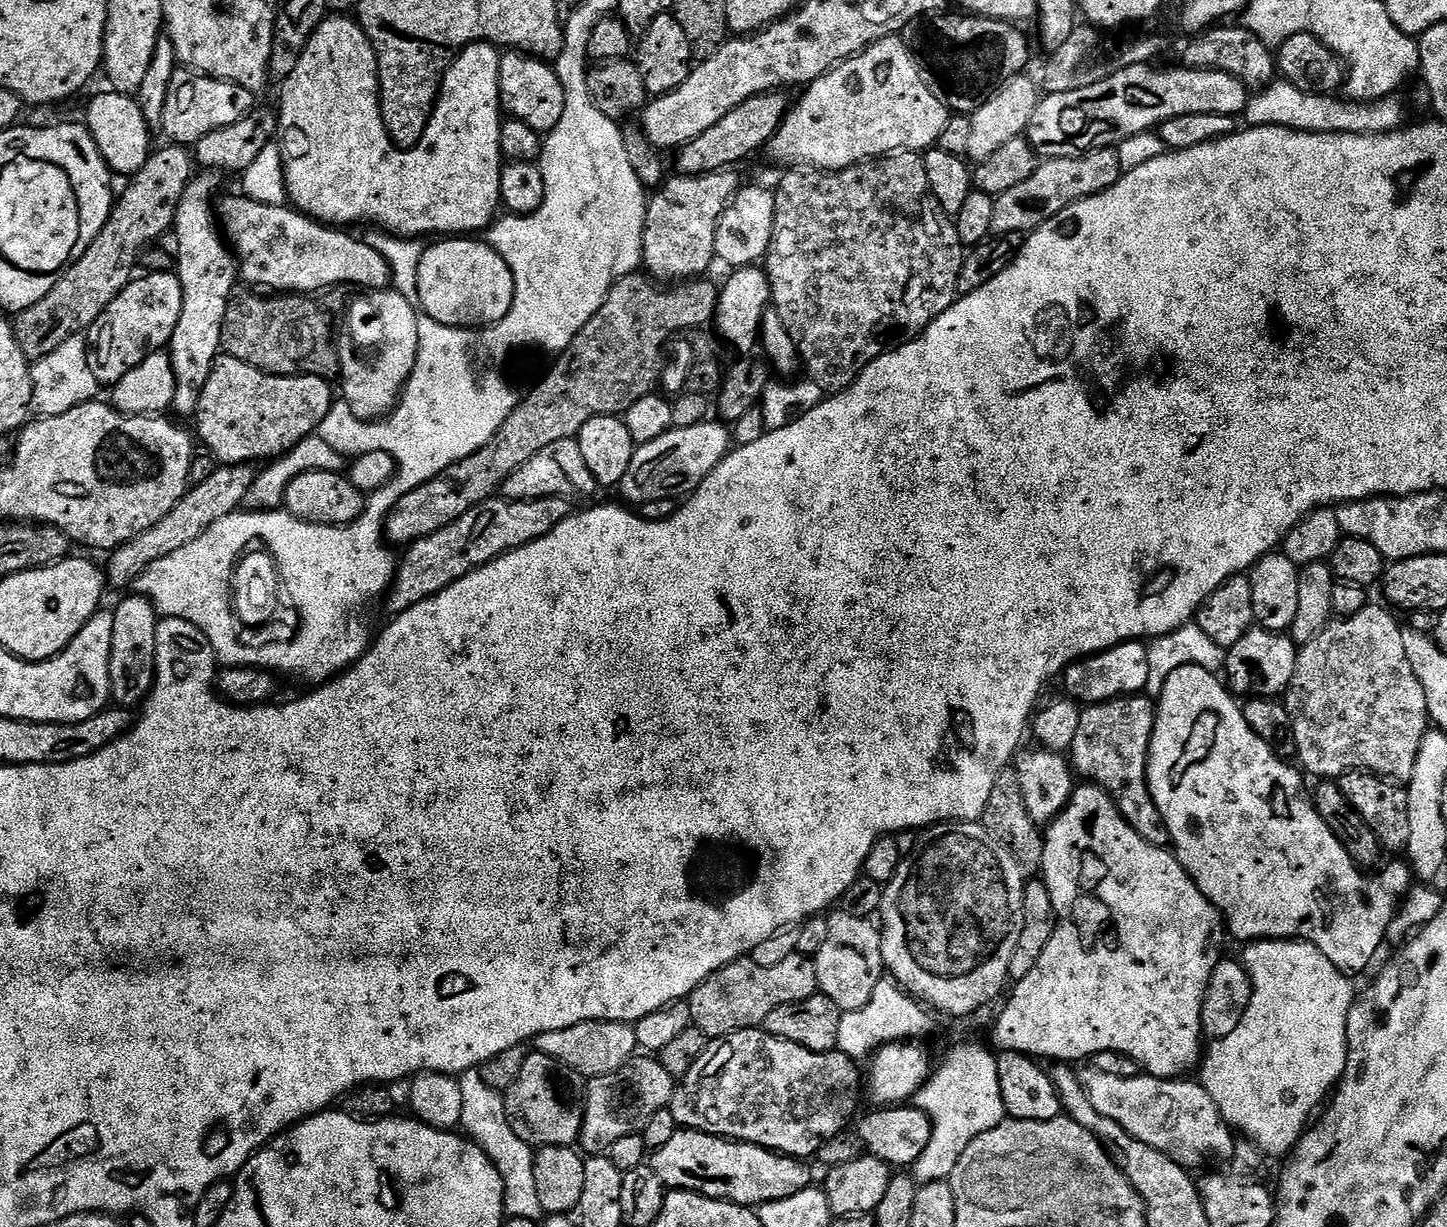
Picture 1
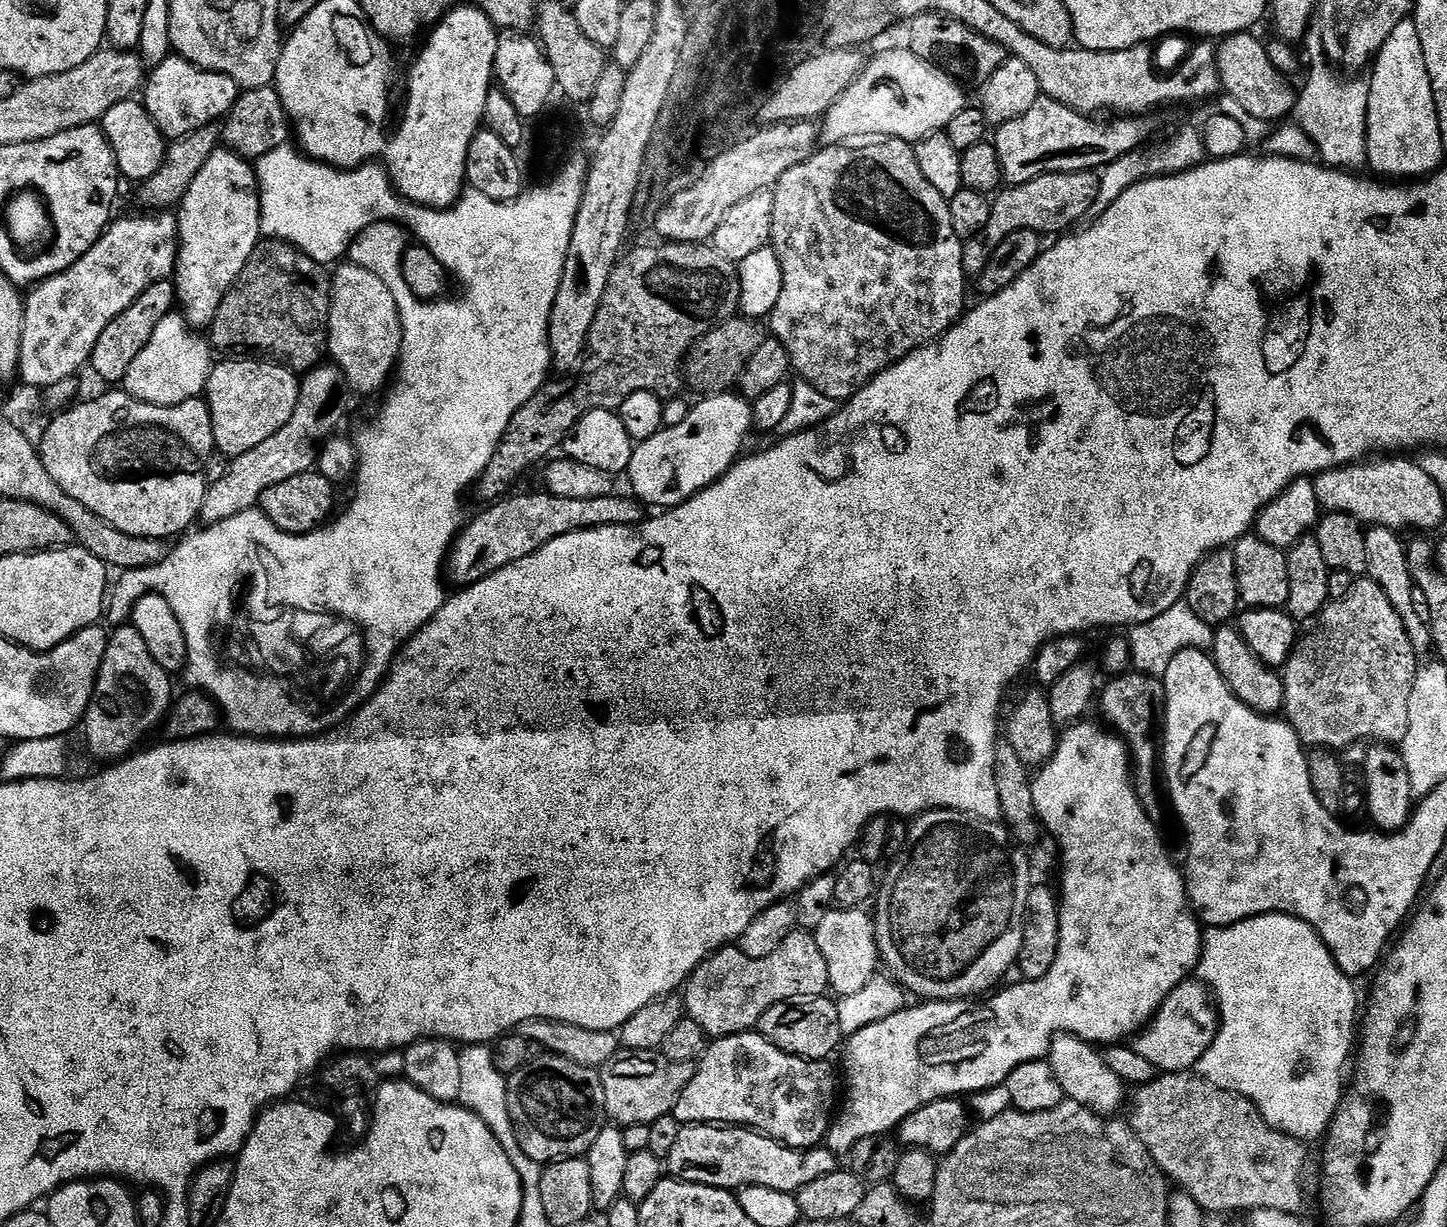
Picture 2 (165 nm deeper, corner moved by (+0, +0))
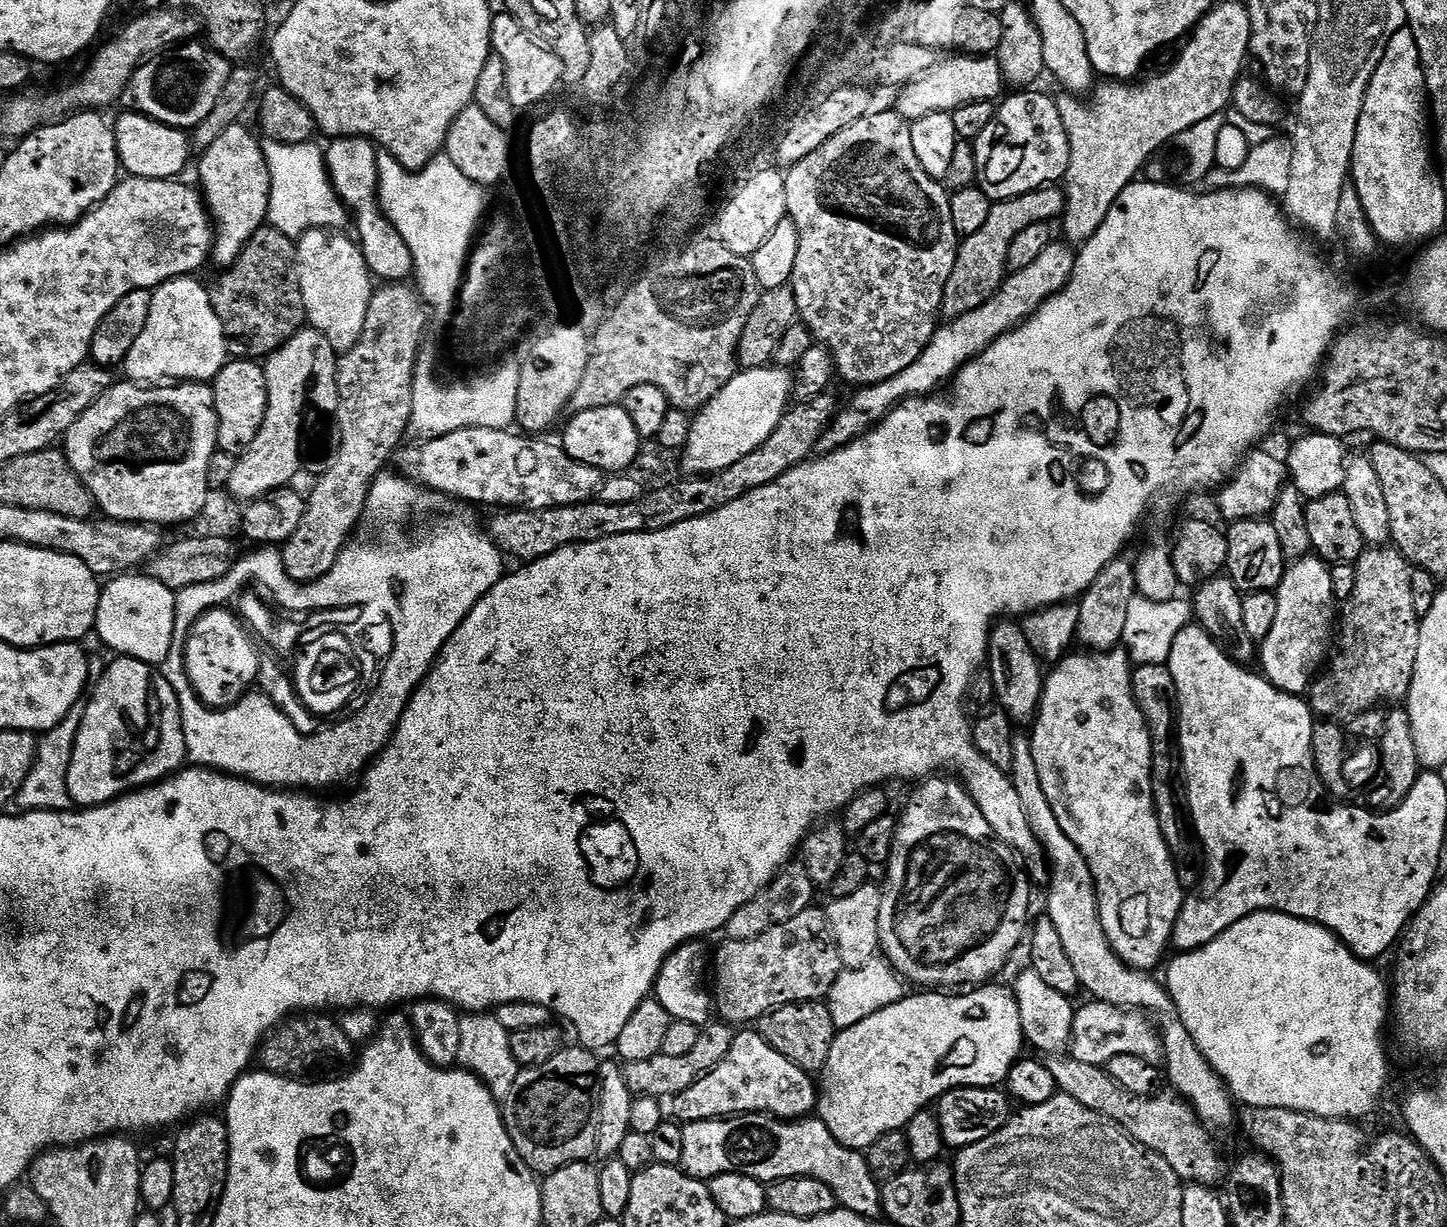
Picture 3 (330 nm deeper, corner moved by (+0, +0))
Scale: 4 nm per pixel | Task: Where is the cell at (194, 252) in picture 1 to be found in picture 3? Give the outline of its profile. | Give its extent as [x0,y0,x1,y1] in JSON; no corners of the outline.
[199,123,270,270]

